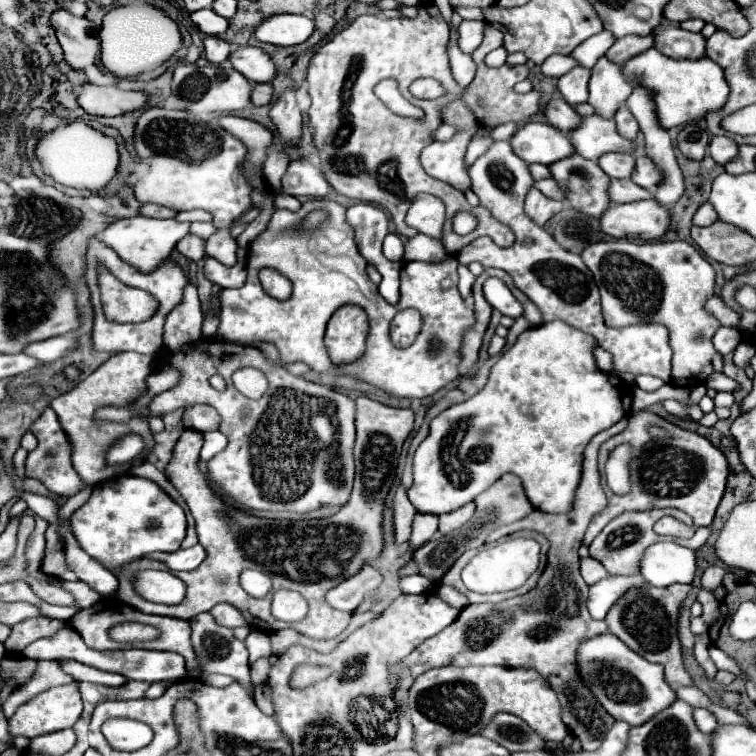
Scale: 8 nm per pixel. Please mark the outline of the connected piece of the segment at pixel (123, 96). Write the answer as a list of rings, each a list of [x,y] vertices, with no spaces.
[[[90,83],[78,89],[80,107],[90,115],[100,117],[116,117],[142,109],[148,99],[150,97],[144,91],[122,91],[118,87],[98,87]]]

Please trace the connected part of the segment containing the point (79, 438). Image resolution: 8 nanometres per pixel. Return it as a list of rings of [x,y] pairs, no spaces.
[[[118,353],[114,357],[110,357],[102,367],[98,367],[92,375],[88,375],[82,383],[78,383],[74,389],[66,391],[64,395],[58,395],[54,401],[50,401],[50,407],[56,411],[64,431],[68,433],[68,437],[72,439],[74,445],[74,453],[72,453],[72,465],[76,473],[80,475],[80,479],[86,485],[94,485],[100,481],[106,481],[118,473],[126,473],[130,467],[108,467],[106,465],[106,449],[120,439],[126,433],[138,433],[146,439],[148,445],[154,445],[150,427],[148,427],[148,419],[138,415],[132,417],[128,423],[116,423],[116,421],[98,421],[94,419],[94,411],[100,407],[122,407],[122,409],[130,409],[132,403],[148,389],[146,379],[148,375],[154,371],[154,357],[150,355],[140,355],[140,353]]]

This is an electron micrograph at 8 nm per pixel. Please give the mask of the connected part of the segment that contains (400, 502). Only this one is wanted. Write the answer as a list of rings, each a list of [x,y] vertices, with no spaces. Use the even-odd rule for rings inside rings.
[[[402,483],[398,485],[398,491],[394,495],[394,541],[404,543],[410,537],[410,523],[418,511],[406,497],[406,489]]]

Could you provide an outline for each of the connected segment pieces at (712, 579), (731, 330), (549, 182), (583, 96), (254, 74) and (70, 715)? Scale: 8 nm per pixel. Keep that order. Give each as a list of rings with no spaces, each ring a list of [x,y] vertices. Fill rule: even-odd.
[[[708,567],[702,575],[702,587],[708,591],[714,591],[722,583],[726,573],[728,573],[728,567]]]
[[[720,327],[720,329],[716,331],[716,335],[712,338],[716,351],[718,351],[722,357],[728,355],[728,353],[732,353],[732,351],[738,347],[740,341],[742,341],[742,335],[740,335],[740,331],[738,331],[736,327]]]
[[[542,179],[542,181],[536,181],[534,187],[538,187],[546,197],[550,199],[558,199],[558,201],[564,201],[564,193],[562,189],[558,187],[558,183],[554,179]]]
[[[574,67],[572,71],[568,71],[566,75],[562,75],[558,79],[558,89],[570,105],[586,103],[586,99],[588,99],[588,81],[590,81],[590,69]]]
[[[238,47],[230,53],[230,63],[252,83],[270,83],[276,77],[276,67],[272,59],[260,47]]]
[[[74,685],[48,689],[42,695],[24,703],[8,721],[10,735],[34,739],[42,733],[52,733],[72,727],[82,713],[82,699]]]

